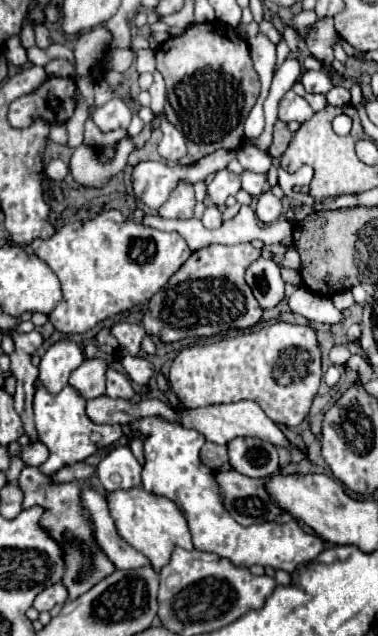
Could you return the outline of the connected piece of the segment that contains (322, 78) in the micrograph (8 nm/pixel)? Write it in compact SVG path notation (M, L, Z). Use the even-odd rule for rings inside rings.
M305 70L299 80L305 86L305 92L327 94L333 88L333 84L329 80L329 74L327 72L321 72L321 70Z

